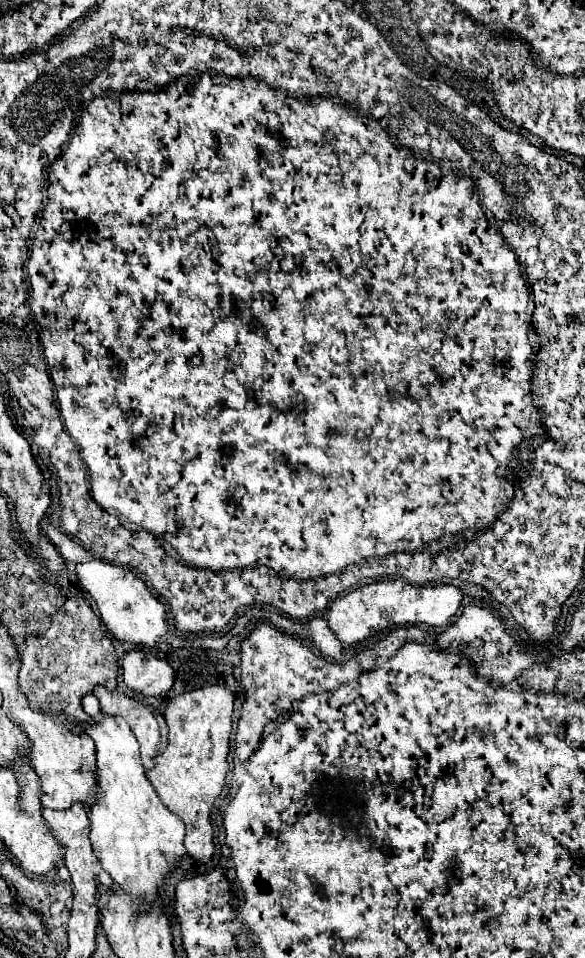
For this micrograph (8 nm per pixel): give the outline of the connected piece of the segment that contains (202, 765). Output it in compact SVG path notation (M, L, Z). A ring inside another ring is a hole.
M204 686L200 690L172 698L164 712L166 724L170 728L168 748L156 758L154 770L146 772L162 802L186 824L184 846L188 856L198 862L208 862L214 856L210 810L214 800L220 796L224 778L228 774L232 702L234 696L224 686Z

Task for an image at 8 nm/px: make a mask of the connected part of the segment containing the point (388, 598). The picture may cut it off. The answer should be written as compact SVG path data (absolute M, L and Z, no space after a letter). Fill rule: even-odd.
M384 580L362 586L334 600L327 613L334 634L344 644L344 648L356 648L370 636L380 636L392 626L404 624L428 624L428 626L446 626L448 620L456 614L462 602L462 592L456 586L414 586L402 580Z

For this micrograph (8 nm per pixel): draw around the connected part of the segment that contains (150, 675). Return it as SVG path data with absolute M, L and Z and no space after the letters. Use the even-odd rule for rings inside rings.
M130 650L122 658L124 684L144 696L164 696L174 684L174 670L148 650Z

